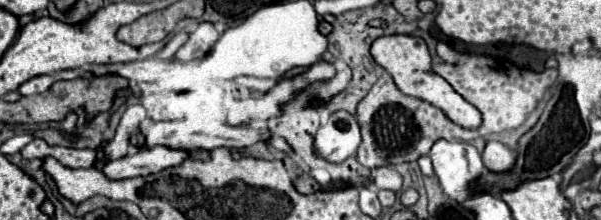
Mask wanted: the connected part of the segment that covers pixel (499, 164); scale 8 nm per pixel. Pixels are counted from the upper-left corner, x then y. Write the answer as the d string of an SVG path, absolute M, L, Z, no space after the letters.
M487 141L485 151L483 151L483 163L489 171L493 173L503 173L515 167L517 161L517 151L509 149L507 145L499 141Z

